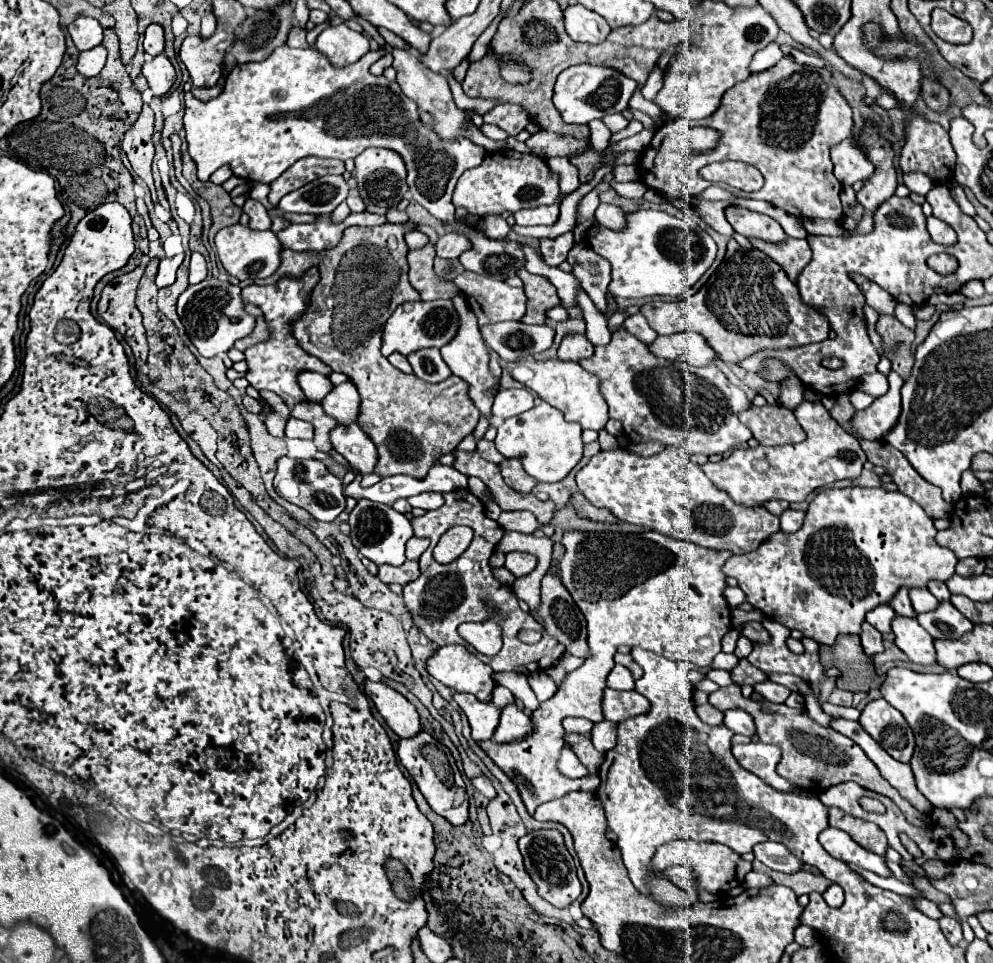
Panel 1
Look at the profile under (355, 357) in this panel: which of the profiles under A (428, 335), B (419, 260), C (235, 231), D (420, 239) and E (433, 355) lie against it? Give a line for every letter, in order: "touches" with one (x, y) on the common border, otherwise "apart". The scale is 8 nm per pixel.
A: touches (387, 320)
B: touches (408, 277)
C: touches (276, 270)
D: touches (405, 240)
E: touches (430, 382)

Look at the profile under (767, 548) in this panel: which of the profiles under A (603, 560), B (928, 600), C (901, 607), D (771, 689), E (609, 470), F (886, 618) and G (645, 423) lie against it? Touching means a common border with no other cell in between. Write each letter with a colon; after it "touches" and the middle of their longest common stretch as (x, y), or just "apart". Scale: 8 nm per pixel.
A: touches (723, 565)
B: touches (917, 587)
C: touches (896, 592)
D: apart
E: touches (758, 546)
F: touches (874, 608)
G: apart

